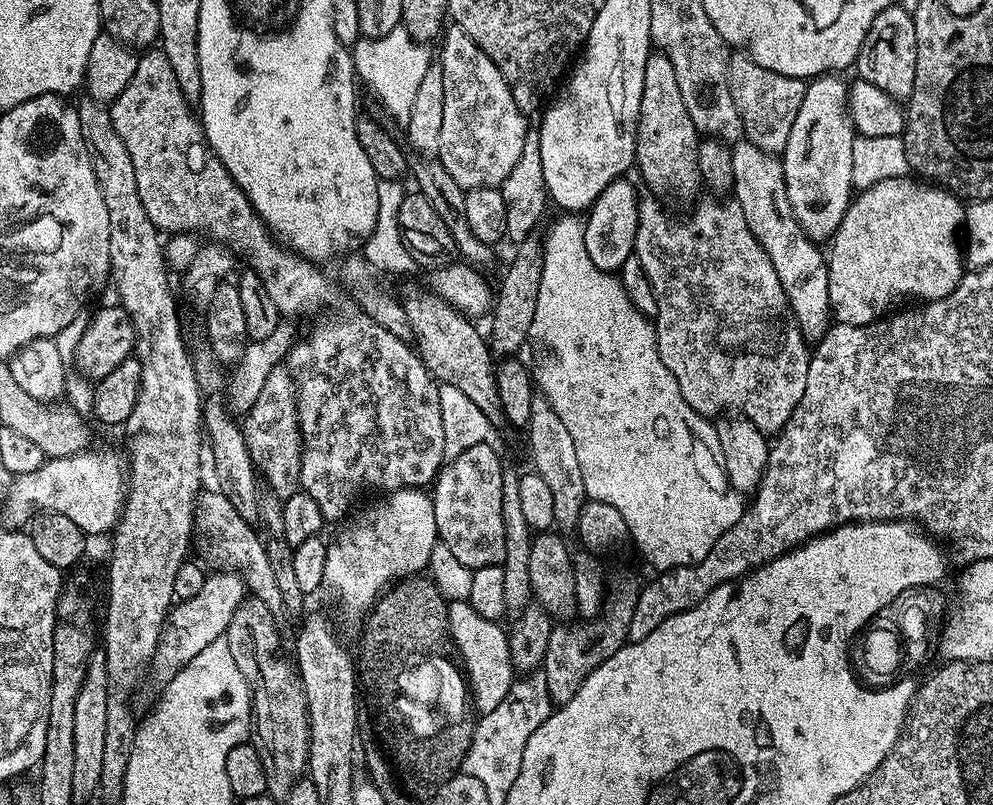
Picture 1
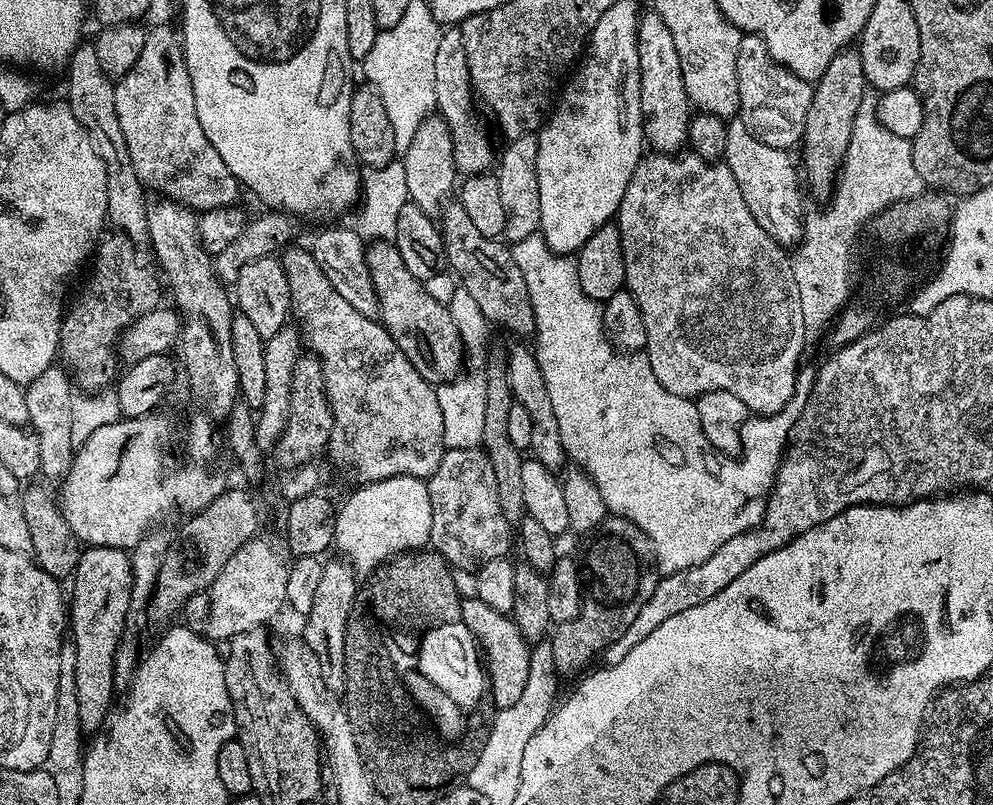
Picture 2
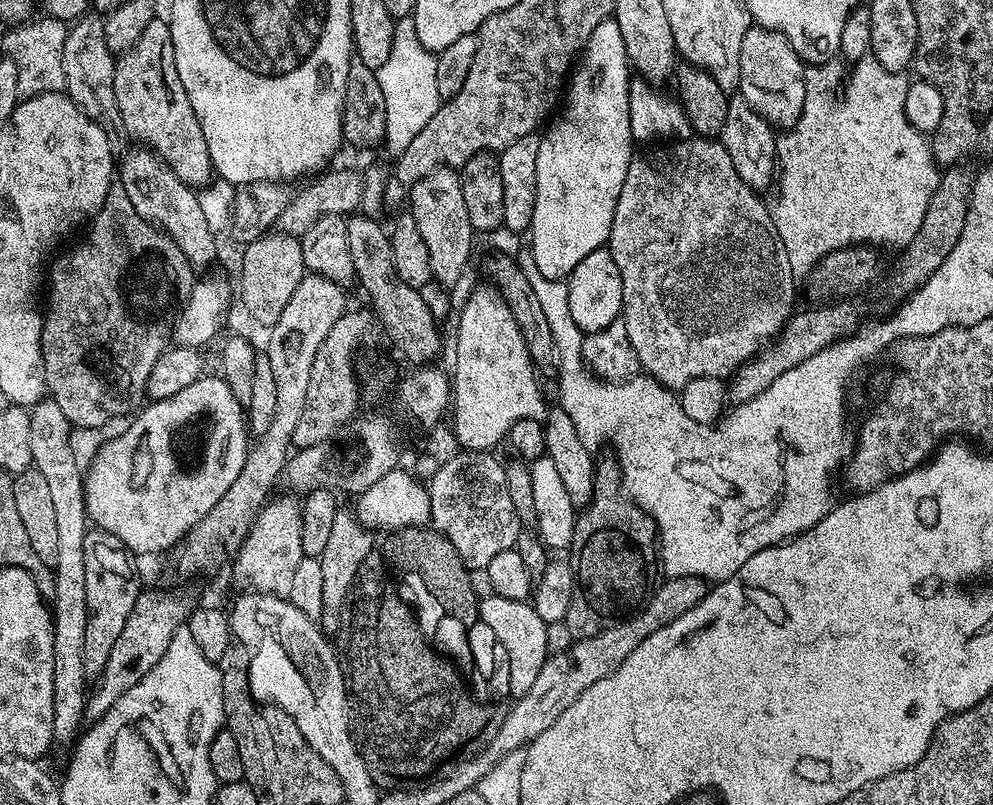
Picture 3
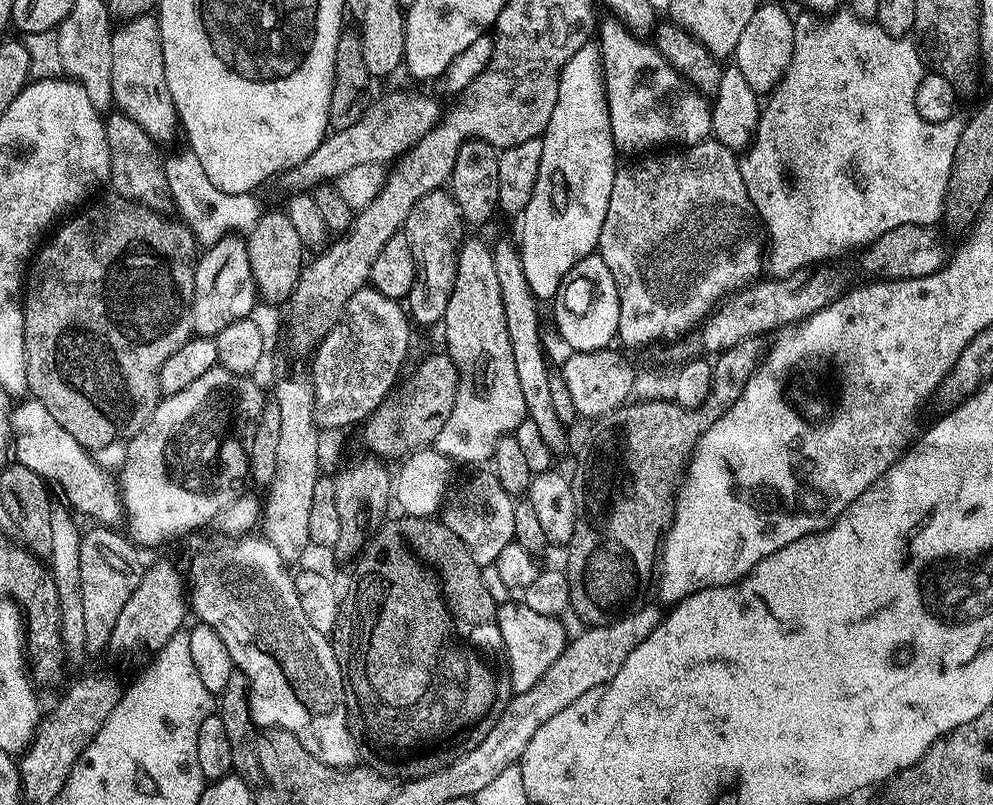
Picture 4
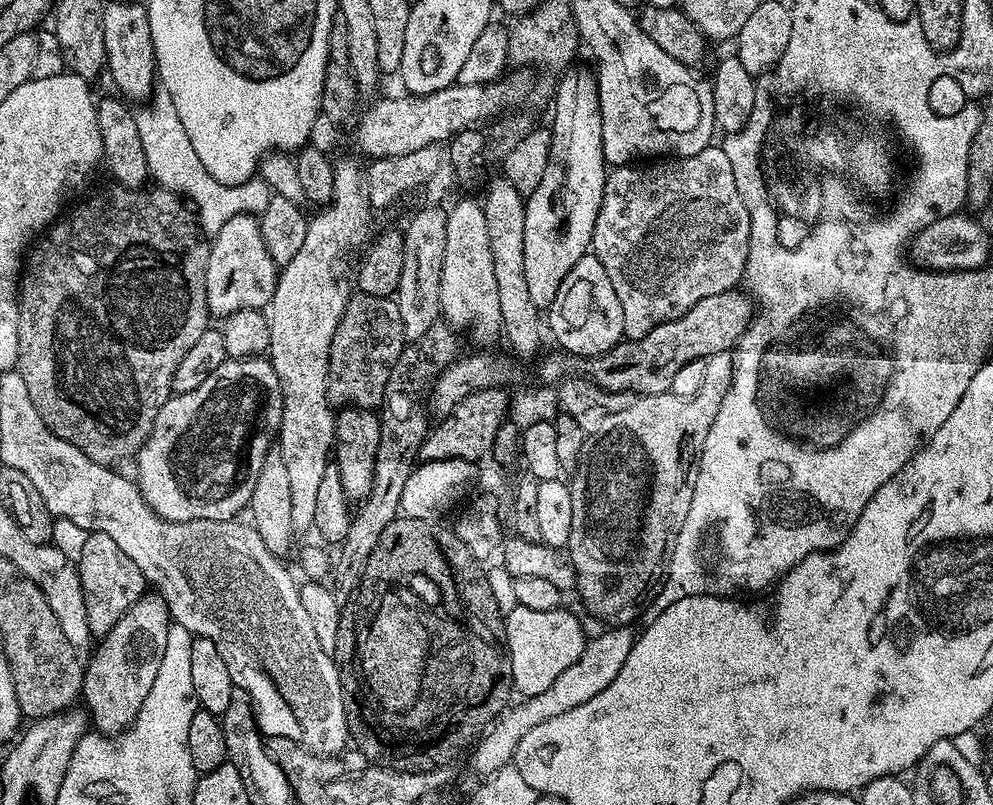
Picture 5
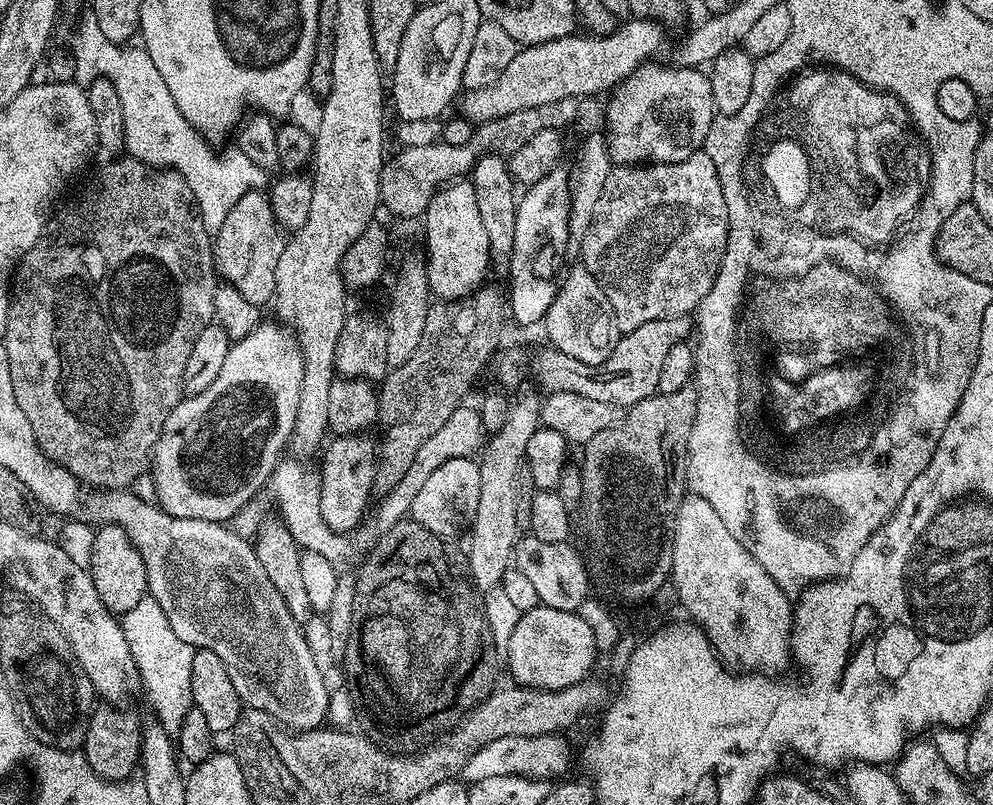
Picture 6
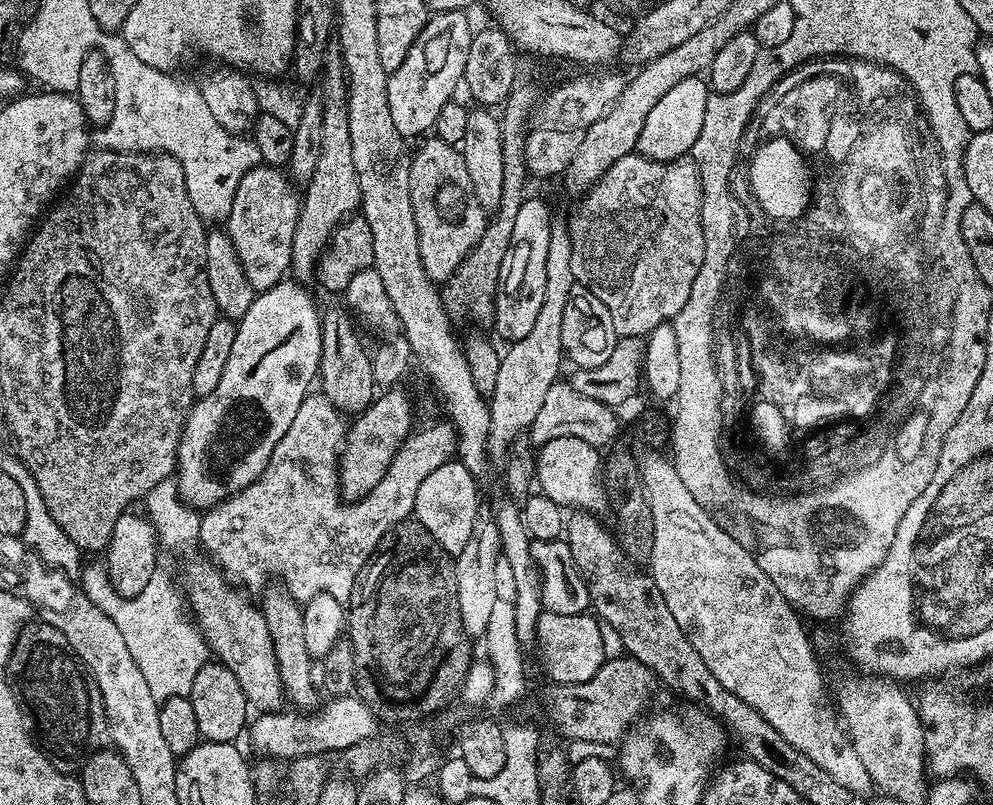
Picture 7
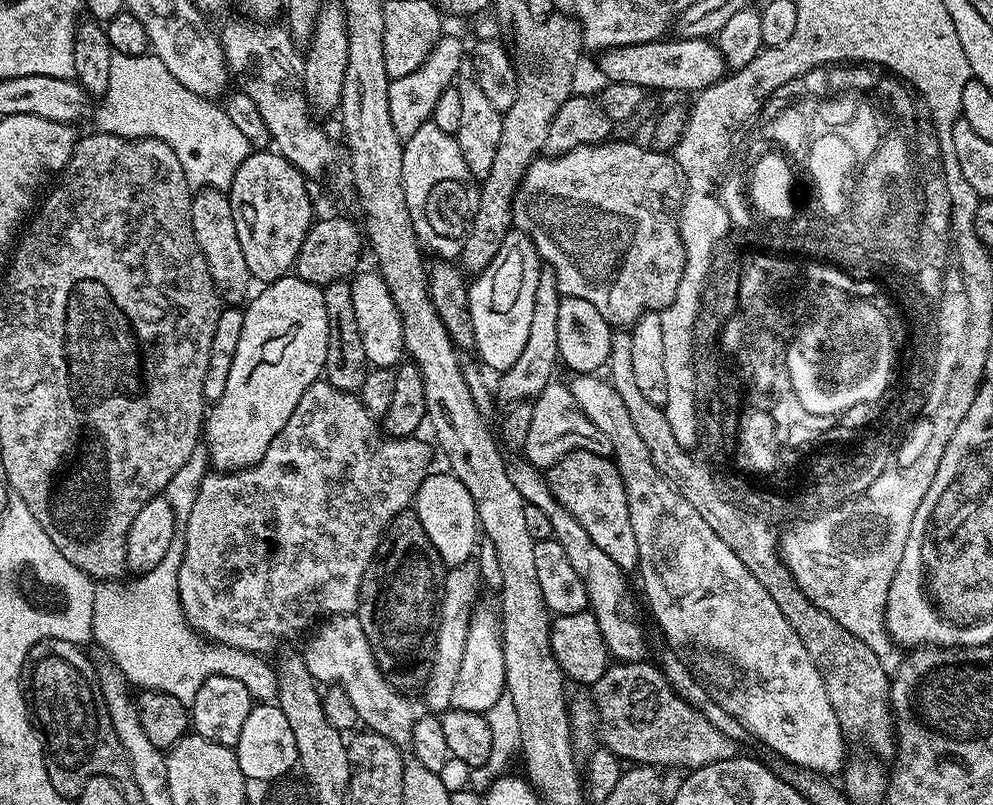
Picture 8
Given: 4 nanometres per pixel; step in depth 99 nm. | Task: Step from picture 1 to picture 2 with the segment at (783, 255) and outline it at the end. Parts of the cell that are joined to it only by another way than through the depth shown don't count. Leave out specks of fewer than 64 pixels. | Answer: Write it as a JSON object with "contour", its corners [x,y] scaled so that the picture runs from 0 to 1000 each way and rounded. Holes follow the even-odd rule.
{"contour":[[[744,147],[733,154],[731,186],[727,199],[735,206],[735,216],[739,216],[743,236],[747,236],[747,247],[755,260],[755,266],[759,266],[763,281],[767,281],[767,286],[771,286],[779,301],[787,306],[802,306],[809,296],[812,262],[810,263],[810,248],[806,245],[808,219],[794,194],[797,193],[791,185],[763,176],[763,171],[755,166],[753,158]]]}

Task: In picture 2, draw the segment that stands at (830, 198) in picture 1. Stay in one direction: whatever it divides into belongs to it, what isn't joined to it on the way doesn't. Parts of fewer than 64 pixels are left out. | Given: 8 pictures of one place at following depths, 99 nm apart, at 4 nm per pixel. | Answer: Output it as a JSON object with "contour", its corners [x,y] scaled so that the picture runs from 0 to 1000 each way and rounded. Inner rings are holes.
{"contour":[[[858,57],[842,68],[836,82],[832,82],[825,99],[821,101],[808,170],[808,185],[810,184],[808,219],[812,225],[812,234],[814,229],[815,236],[827,251],[833,250],[842,232],[843,219],[857,174],[857,163],[860,161],[862,139],[871,118],[872,101],[868,87],[868,72],[865,63]]]}

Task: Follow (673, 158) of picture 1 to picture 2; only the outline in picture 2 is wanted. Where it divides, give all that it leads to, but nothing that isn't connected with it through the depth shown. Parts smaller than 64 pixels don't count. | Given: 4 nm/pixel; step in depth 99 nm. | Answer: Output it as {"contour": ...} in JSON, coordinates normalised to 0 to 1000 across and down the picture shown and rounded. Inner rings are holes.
{"contour":[[[659,12],[646,19],[642,27],[642,87],[645,88],[645,135],[649,143],[649,171],[654,185],[681,191],[692,180],[693,154],[699,139],[687,102],[687,77],[679,58],[679,42]]]}

